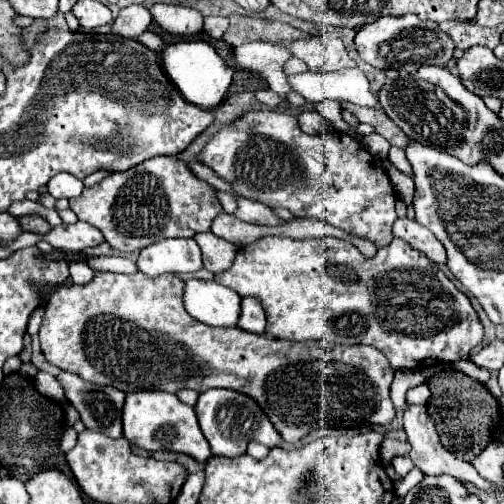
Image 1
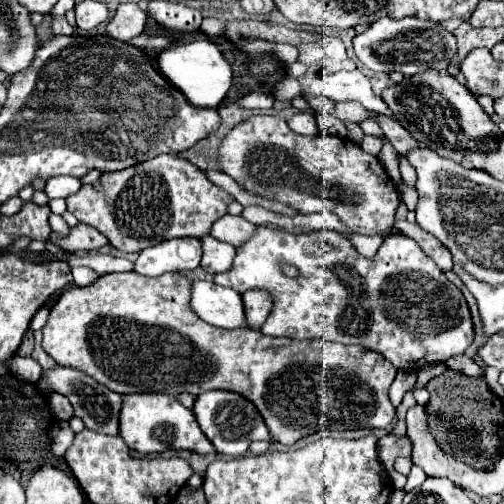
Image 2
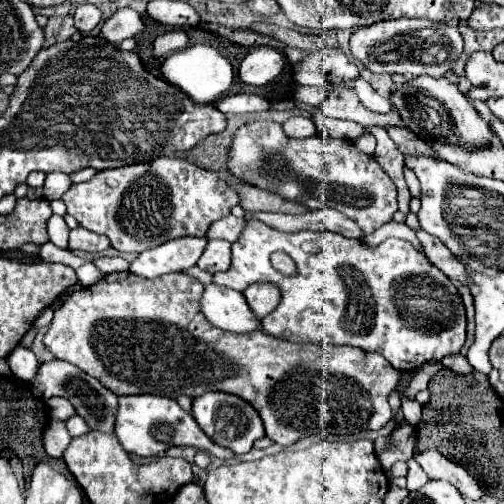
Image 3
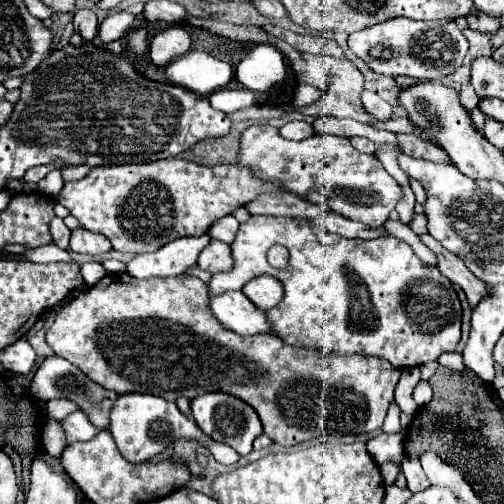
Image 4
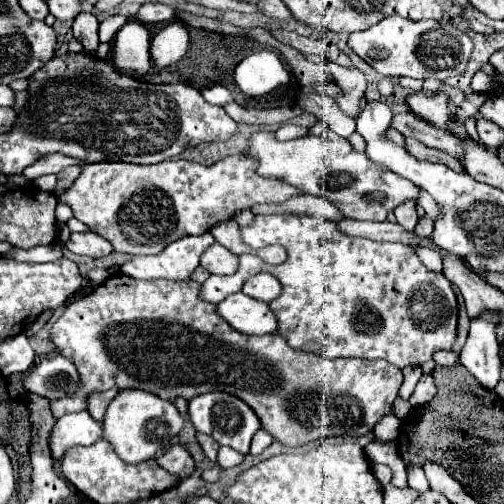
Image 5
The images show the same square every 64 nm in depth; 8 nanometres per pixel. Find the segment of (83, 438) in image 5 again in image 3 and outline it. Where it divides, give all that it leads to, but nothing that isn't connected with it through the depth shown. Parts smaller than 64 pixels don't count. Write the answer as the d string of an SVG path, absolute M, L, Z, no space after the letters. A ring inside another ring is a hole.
M74 414L72 418L66 420L66 428L68 428L68 432L70 432L72 438L78 438L78 436L84 436L84 434L90 432L90 426L88 426L88 424L84 422L84 418L78 416L78 414Z

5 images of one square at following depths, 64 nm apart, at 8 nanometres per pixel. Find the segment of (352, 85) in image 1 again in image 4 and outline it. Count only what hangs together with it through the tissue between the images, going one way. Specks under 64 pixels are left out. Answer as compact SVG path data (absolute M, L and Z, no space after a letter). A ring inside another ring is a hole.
M367 89L362 91L362 102L366 112L374 120L385 120L393 114L393 108L386 100L382 100L378 94L374 94Z

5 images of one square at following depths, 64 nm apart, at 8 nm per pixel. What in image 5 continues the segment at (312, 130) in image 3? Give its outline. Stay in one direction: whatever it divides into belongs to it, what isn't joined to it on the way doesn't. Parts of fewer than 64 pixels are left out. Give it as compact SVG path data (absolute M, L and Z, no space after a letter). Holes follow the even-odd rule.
M284 124L284 126L280 126L276 132L274 132L274 136L276 136L276 140L292 140L292 138L300 138L300 136L306 136L306 128L302 128L302 126L296 126L296 124Z

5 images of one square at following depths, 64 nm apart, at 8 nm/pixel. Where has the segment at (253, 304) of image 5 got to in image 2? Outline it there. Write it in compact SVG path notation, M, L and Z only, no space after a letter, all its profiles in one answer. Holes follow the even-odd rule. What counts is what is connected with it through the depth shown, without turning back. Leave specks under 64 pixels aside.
M198 280L192 284L190 304L194 312L212 326L226 328L226 330L248 326L242 296L232 288Z

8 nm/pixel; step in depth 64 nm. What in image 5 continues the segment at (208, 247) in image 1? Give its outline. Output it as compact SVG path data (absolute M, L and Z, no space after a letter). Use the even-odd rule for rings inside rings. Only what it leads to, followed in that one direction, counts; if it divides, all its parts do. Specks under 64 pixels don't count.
M212 244L200 258L200 266L206 268L210 274L234 274L238 268L238 256L228 252L222 244Z

